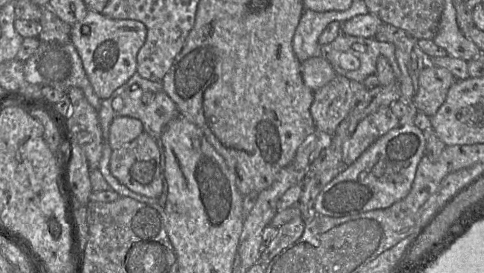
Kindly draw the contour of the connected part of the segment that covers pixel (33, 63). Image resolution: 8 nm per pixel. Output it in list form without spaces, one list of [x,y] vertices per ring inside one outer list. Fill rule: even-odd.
[[[41,41],[34,54],[24,62],[24,74],[30,83],[38,86],[50,86],[62,91],[78,87],[95,110],[99,111],[101,108],[102,99],[95,94],[81,57],[72,42]]]

